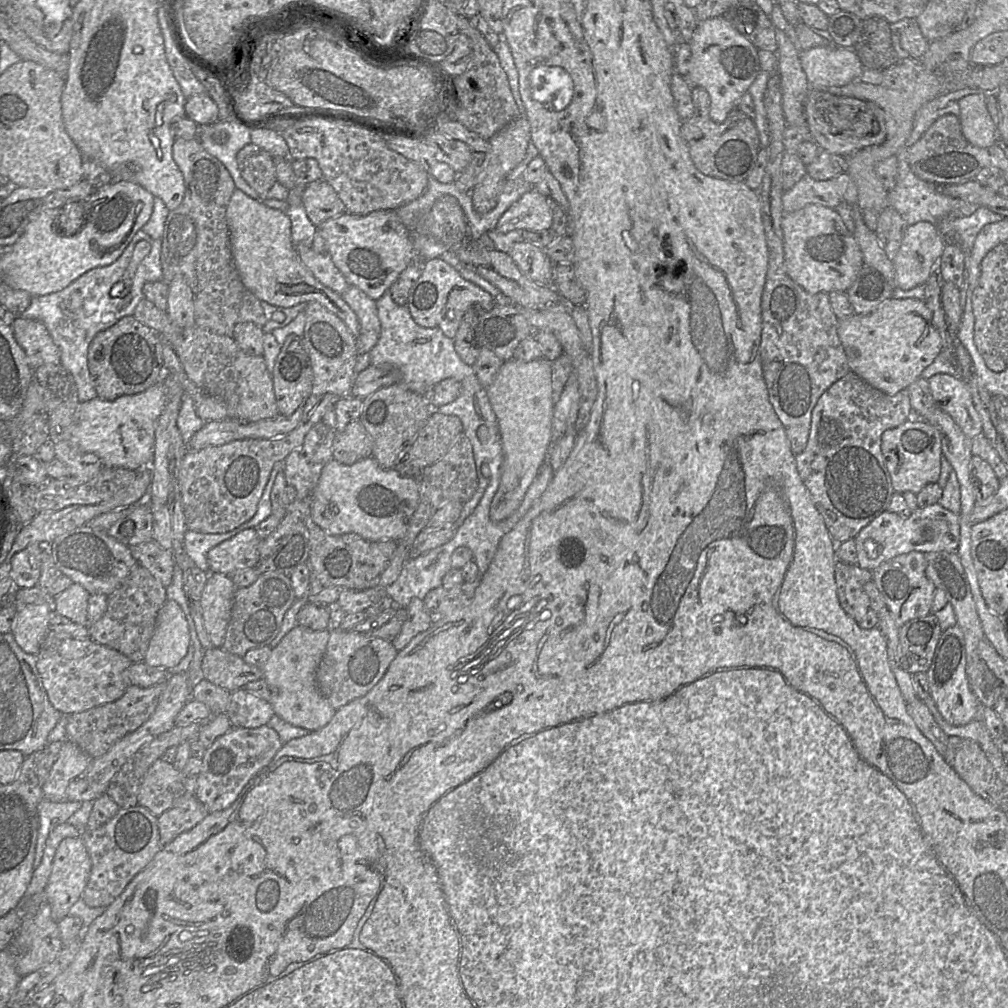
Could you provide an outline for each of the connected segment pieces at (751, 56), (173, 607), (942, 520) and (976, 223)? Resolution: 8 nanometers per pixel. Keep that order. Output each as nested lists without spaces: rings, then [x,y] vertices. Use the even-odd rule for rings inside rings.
[[[723,17],[699,22],[689,45],[690,69],[684,77],[692,86],[700,86],[707,91],[709,116],[715,123],[721,123],[757,77],[760,70],[758,50]]]
[[[167,600],[157,614],[155,631],[143,662],[172,671],[187,654],[190,641],[188,622],[181,606]]]
[[[938,503],[918,508],[910,516],[901,516],[887,510],[874,518],[854,538],[857,565],[873,572],[882,563],[911,551],[922,553],[956,551],[959,539],[959,514],[945,509]]]
[[[979,207],[968,217],[953,218],[951,232],[954,234],[959,247],[969,253],[974,246],[975,239],[981,229],[990,223],[999,222],[1003,216],[992,212],[986,207]]]

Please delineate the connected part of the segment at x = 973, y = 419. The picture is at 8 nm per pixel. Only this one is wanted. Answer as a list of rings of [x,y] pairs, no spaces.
[[[936,374],[929,378],[929,387],[936,402],[971,440],[982,436],[982,421],[974,407],[966,382],[959,376]]]

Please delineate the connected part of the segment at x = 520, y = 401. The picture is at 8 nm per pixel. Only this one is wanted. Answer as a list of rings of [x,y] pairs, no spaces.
[[[512,358],[503,362],[487,388],[487,395],[497,418],[503,449],[500,485],[491,502],[489,517],[500,522],[519,507],[542,465],[549,462],[555,406],[551,362],[545,358],[529,362]]]

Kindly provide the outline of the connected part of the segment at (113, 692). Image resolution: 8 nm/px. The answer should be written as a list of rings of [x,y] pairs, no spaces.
[[[49,630],[38,653],[36,668],[43,688],[52,706],[63,715],[83,712],[119,699],[129,686],[123,679],[123,672],[133,662],[120,652],[98,644],[90,638],[73,638],[64,633]]]

